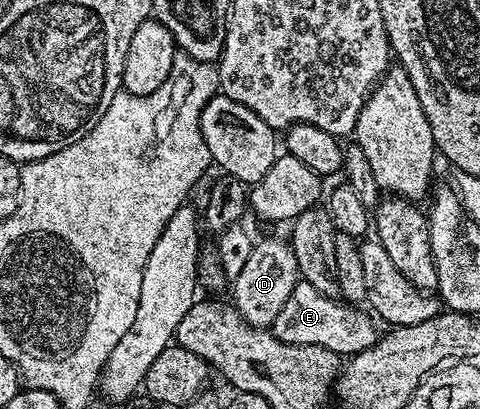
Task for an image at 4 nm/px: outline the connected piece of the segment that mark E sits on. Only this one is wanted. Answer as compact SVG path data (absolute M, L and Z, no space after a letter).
M301 279L296 282L294 291L290 291L290 299L286 299L286 307L278 311L278 319L274 319L270 331L282 343L326 347L341 355L361 353L378 340L378 332L376 333L377 322L373 314L368 311L363 313L360 309L363 308L322 295L322 291L314 291L310 283Z

